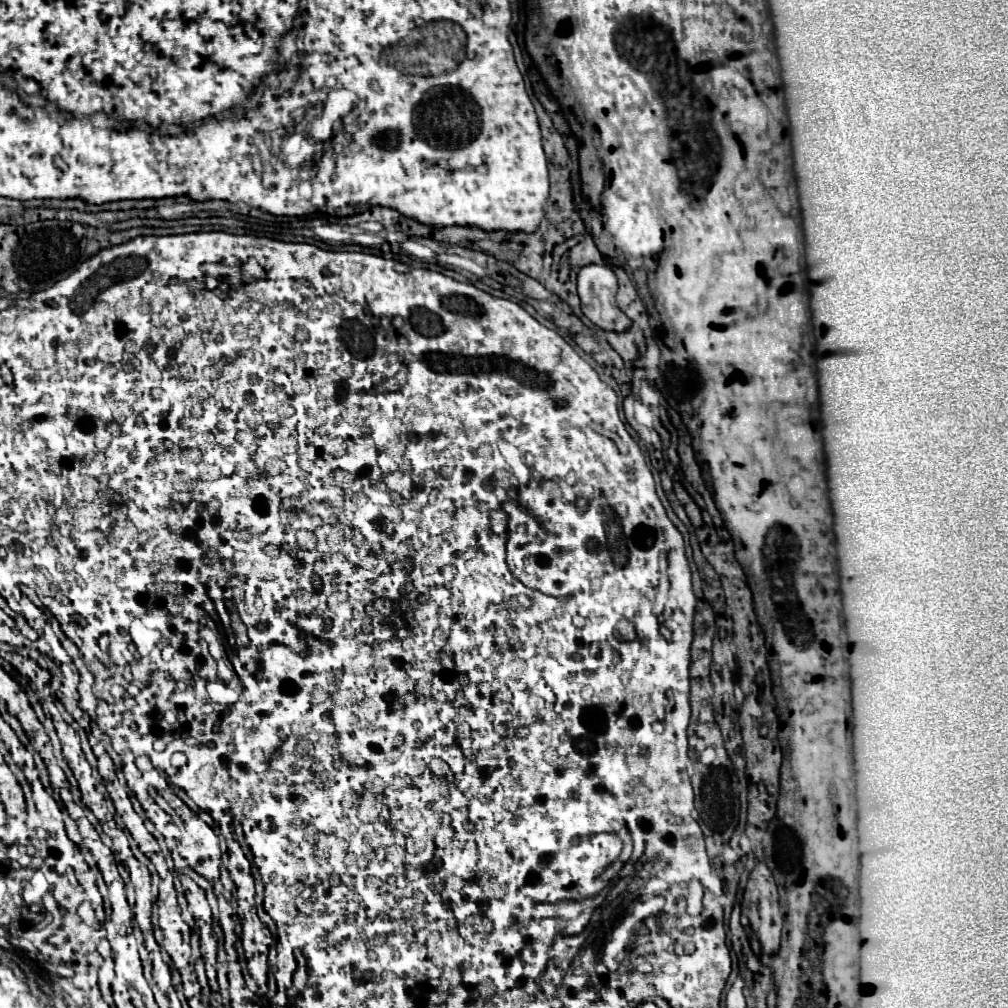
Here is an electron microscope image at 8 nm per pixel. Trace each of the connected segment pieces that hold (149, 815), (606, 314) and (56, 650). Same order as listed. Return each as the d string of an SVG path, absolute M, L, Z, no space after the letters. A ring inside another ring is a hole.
M121 714L98 716L96 722L99 728L111 739L114 750L118 752L108 753L110 757L105 753L101 741L89 737L92 751L97 759L99 774L113 801L116 813L122 817L129 833L143 833L143 829L147 828L157 842L158 837L162 837L162 846L159 844L160 854L165 858L168 867L170 866L172 871L178 873L182 887L181 891L188 905L187 912L192 915L199 928L200 959L204 963L208 984L211 989L211 1003L221 1003L222 997L217 978L214 978L214 971L217 977L227 977L228 963L224 948L224 935L237 936L234 933L236 922L234 920L235 912L232 907L232 894L225 890L222 882L220 882L221 850L218 836L198 815L193 814L193 811L180 798L178 798L180 801L179 809L174 809L159 794L154 799L150 797L148 794L149 785L145 782L143 773L135 764L135 759L144 755L144 753L125 753L125 741L123 740L129 740L130 733L128 736L127 728L130 727L127 727L127 721L124 721ZM116 768L125 775L127 792L120 790Z
M586 265L580 269L578 273L578 295L582 301L582 313L600 329L604 331L616 331L622 333L626 329L630 329L632 321L616 307L616 289L618 289L618 281L616 275L612 273L610 267L602 267L602 265Z
M49 624L39 632L36 648L41 654L55 659L59 665L72 662L69 655L66 655L66 651L62 647L59 639L52 632Z

